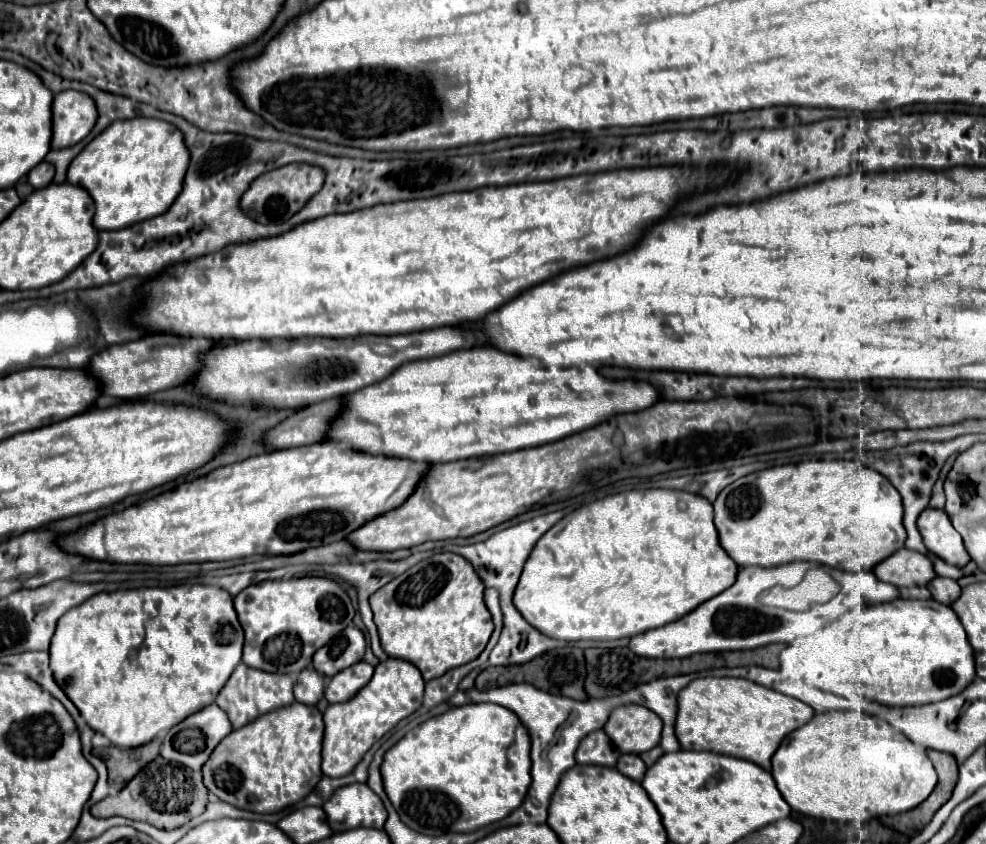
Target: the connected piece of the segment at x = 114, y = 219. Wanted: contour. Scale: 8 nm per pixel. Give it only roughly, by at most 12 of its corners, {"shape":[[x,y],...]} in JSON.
{"shape":[[116,120],[68,168],[94,228],[166,212],[190,162],[180,130]]}

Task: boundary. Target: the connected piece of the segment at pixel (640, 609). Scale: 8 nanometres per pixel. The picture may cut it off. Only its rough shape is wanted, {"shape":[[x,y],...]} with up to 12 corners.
{"shape":[[630,490],[564,516],[514,602],[618,640],[734,584],[712,504]]}

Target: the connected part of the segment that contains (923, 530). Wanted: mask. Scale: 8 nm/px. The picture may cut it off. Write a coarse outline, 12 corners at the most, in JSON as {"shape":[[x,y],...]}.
{"shape":[[944,510],[916,522],[924,546],[954,566],[970,556]]}

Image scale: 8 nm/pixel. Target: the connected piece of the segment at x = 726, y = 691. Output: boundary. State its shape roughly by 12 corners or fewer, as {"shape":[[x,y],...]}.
{"shape":[[740,678],[678,698],[682,750],[770,770],[814,708]]}

